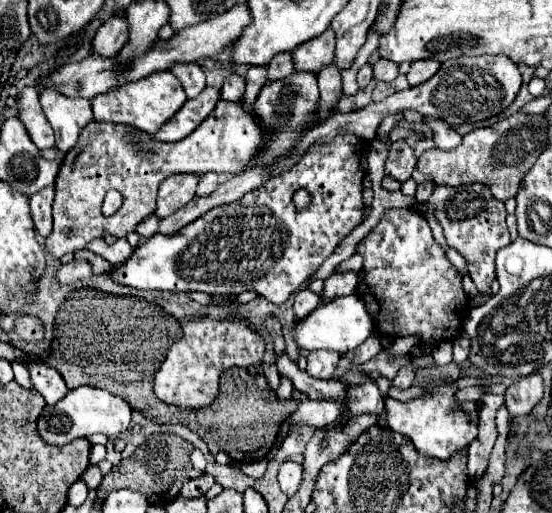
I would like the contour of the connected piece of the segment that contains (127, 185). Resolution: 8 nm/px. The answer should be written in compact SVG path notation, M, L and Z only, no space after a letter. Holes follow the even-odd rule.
M219 100L215 110L211 112L211 116L207 116L207 120L203 120L203 124L199 124L199 128L195 128L195 132L191 132L191 136L185 136L183 140L173 142L173 144L157 142L147 132L131 128L131 126L113 124L113 122L91 122L83 128L75 148L69 150L65 154L65 160L61 162L61 170L59 170L59 176L55 182L53 230L45 238L45 248L55 258L61 258L63 254L85 248L91 240L97 240L97 238L99 240L105 240L105 236L125 238L129 232L135 232L137 224L141 224L147 216L151 216L155 212L157 190L159 190L159 184L167 176L179 174L179 172L239 174L239 172L247 170L247 166L251 166L255 162L255 158L261 158L261 152L265 150L269 136L271 136L271 130L259 120L259 116L253 110L247 110L241 100L239 102ZM111 188L119 190L123 194L123 206L113 216L105 216L101 212L101 204L103 204L107 190L111 190Z

